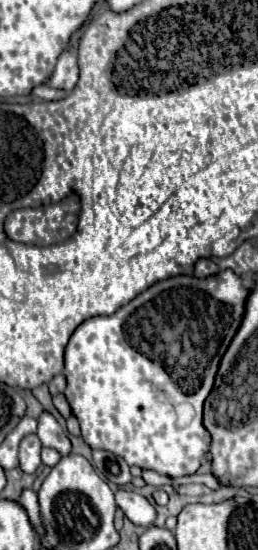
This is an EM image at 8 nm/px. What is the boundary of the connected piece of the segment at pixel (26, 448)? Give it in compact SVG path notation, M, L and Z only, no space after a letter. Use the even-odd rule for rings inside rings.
M27 435L21 439L21 445L19 445L19 467L25 471L25 473L35 473L37 467L41 465L41 441L37 439L37 435Z

